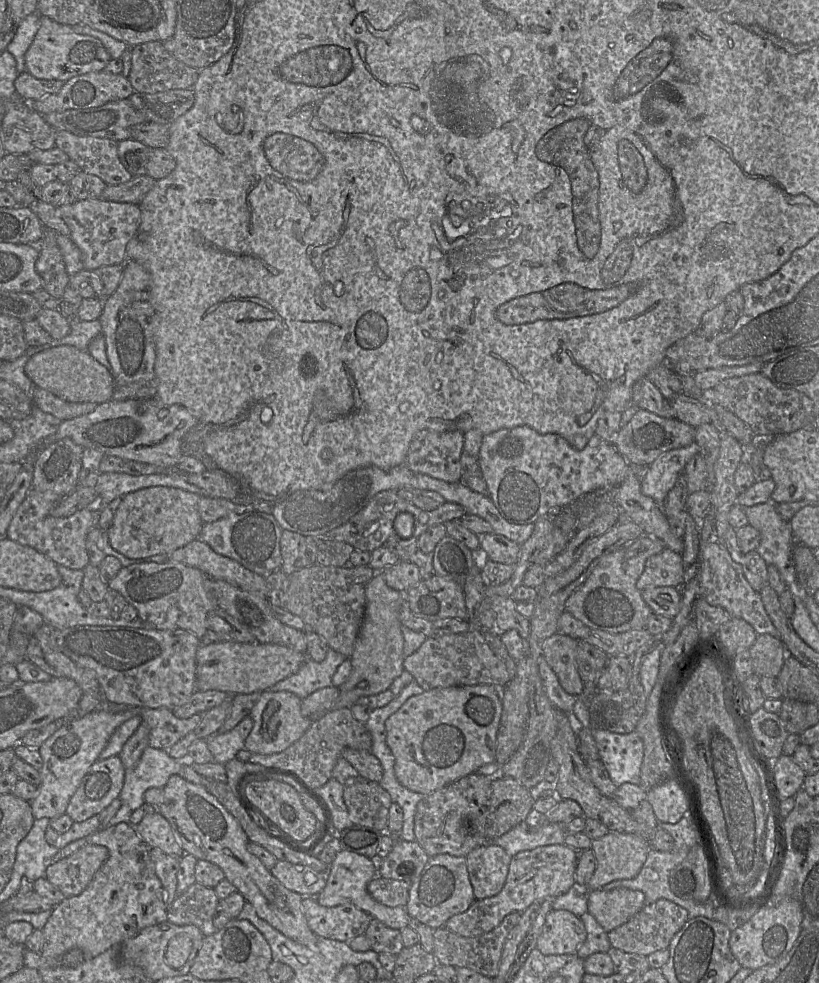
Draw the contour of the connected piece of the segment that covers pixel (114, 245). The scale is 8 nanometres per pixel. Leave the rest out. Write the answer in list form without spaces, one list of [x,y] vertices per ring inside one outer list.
[[[102,198],[77,200],[66,206],[57,206],[56,212],[70,229],[69,237],[81,251],[84,269],[125,264],[126,247],[141,223],[138,204],[113,202]]]

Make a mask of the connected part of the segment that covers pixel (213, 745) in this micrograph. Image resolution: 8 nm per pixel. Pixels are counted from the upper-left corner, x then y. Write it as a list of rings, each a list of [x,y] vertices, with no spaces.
[[[247,716],[226,733],[217,733],[208,737],[207,746],[213,755],[214,763],[226,764],[236,758],[240,750],[245,749],[245,740],[253,728],[253,720]]]

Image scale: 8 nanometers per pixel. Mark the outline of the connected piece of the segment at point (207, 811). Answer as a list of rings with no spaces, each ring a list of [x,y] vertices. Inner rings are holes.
[[[172,775],[163,787],[163,802],[153,808],[169,822],[183,851],[219,866],[225,879],[253,905],[260,918],[288,938],[314,946],[318,936],[309,928],[302,912],[303,896],[287,889],[257,856],[248,851],[249,840],[238,821],[204,786]]]

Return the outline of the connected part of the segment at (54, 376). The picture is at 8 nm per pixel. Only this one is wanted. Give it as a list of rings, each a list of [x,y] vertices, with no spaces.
[[[69,345],[52,347],[30,357],[25,365],[25,373],[37,387],[69,402],[100,404],[111,400],[114,392],[110,370],[96,361],[87,350]]]

